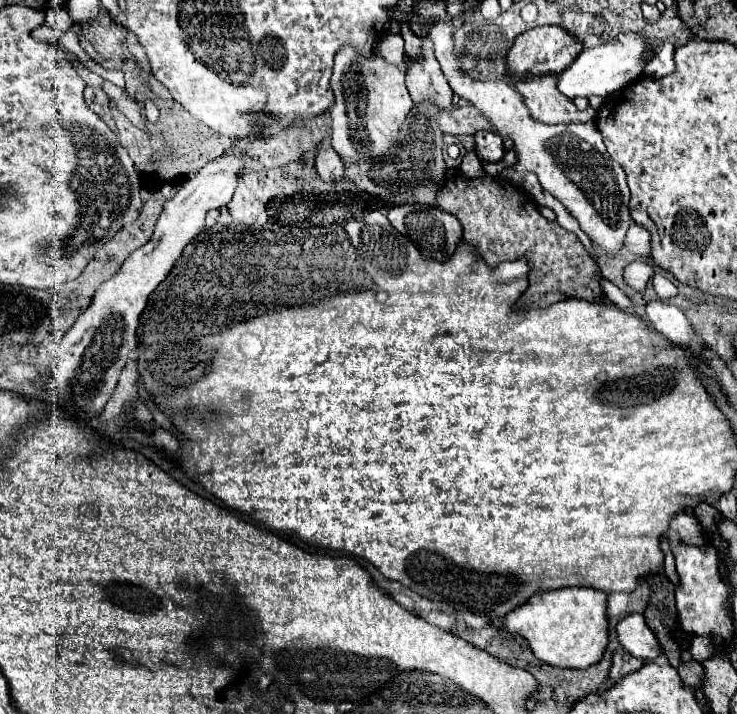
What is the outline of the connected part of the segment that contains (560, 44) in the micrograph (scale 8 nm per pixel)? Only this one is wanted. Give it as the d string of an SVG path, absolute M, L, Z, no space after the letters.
M545 25L545 27L535 27L531 31L521 33L513 43L513 49L509 49L509 57L505 57L505 65L509 65L509 75L513 75L515 79L559 75L575 61L579 51L581 51L581 43L573 35L563 31L561 27Z

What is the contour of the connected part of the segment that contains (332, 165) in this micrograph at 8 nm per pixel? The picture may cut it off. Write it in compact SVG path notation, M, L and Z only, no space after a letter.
M319 145L315 169L325 183L337 183L345 177L345 165L343 165L341 157L327 145Z

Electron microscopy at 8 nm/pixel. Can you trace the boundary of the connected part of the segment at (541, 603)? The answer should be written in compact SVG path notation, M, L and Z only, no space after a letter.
M565 587L555 591L535 593L525 605L509 611L505 631L511 637L523 637L533 655L555 667L585 669L597 663L607 647L607 593L589 587Z

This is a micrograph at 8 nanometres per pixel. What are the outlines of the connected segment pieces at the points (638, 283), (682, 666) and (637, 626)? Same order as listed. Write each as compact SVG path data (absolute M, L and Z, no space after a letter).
M627 265L623 269L623 279L629 287L633 287L635 291L645 291L649 277L653 275L653 269L649 265Z
M689 661L689 663L677 663L677 671L681 675L681 679L693 687L693 689L701 689L703 681L705 681L705 669L701 669L699 661Z
M631 613L625 619L621 619L615 627L615 633L621 647L633 657L655 661L661 655L657 637L647 627L643 613Z

